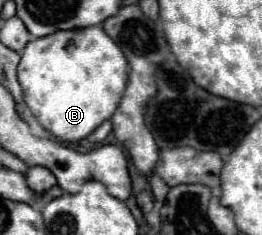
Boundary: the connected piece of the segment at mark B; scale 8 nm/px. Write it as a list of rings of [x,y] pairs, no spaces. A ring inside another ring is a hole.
[[[80,27],[78,31],[56,31],[54,35],[46,35],[30,41],[18,65],[18,81],[24,91],[24,103],[30,113],[50,131],[52,137],[60,141],[80,141],[88,137],[98,125],[112,117],[116,111],[122,93],[128,81],[128,63],[122,55],[120,47],[98,27]]]

